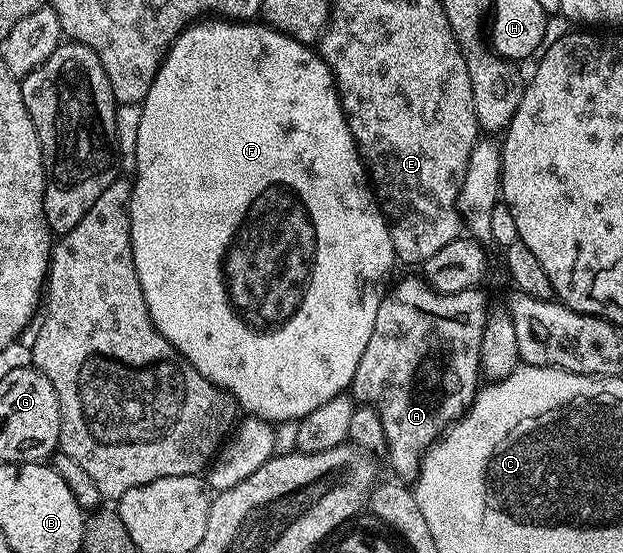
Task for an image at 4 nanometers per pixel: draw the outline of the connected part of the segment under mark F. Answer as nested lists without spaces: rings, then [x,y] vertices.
[[[198,20],[198,21],[195,21],[195,22],[194,22],[194,23],[193,23],[193,24],[191,24],[191,25],[189,25],[189,26],[187,26],[187,27],[186,27],[186,29],[184,29],[184,30],[182,30],[182,31],[181,31],[181,32],[180,32],[180,34],[179,34],[179,36],[178,36],[178,38],[177,38],[177,40],[175,40],[175,41],[174,41],[174,43],[172,43],[172,45],[170,45],[170,51],[169,51],[169,52],[167,52],[167,54],[166,54],[166,58],[165,58],[165,59],[164,59],[164,60],[163,60],[163,61],[162,61],[162,63],[160,63],[160,65],[159,65],[159,66],[158,66],[158,71],[157,71],[157,72],[156,72],[156,76],[155,76],[155,77],[154,77],[154,79],[153,79],[153,80],[152,80],[152,84],[151,84],[151,85],[150,85],[150,87],[149,87],[149,88],[148,88],[148,96],[147,96],[147,97],[146,97],[146,99],[144,99],[144,100],[143,100],[143,101],[142,101],[142,102],[141,102],[141,103],[140,103],[140,105],[141,105],[141,107],[142,107],[142,115],[141,115],[141,116],[140,116],[140,133],[138,133],[138,134],[137,134],[137,136],[136,136],[136,164],[135,164],[135,165],[134,165],[134,169],[133,169],[133,174],[132,174],[132,189],[131,189],[131,192],[130,192],[130,235],[131,235],[131,236],[132,236],[132,252],[133,252],[133,253],[134,253],[134,263],[135,263],[135,264],[136,264],[136,272],[137,272],[137,273],[138,273],[138,279],[139,279],[139,280],[140,280],[140,288],[141,288],[141,289],[142,289],[142,291],[143,291],[143,292],[144,292],[144,300],[145,300],[145,301],[146,301],[146,304],[147,304],[147,306],[148,306],[148,312],[149,312],[149,313],[150,313],[150,319],[151,319],[151,320],[152,320],[152,324],[156,324],[156,328],[157,328],[157,329],[158,329],[158,331],[160,331],[160,332],[161,332],[161,333],[162,333],[162,334],[163,334],[163,336],[165,336],[165,338],[167,338],[167,339],[168,339],[168,340],[169,340],[169,342],[170,342],[170,343],[172,343],[172,345],[173,345],[173,346],[174,346],[174,349],[175,349],[175,350],[177,350],[177,351],[178,351],[178,353],[179,353],[179,355],[181,355],[181,357],[184,357],[184,358],[186,358],[186,359],[187,359],[187,360],[188,360],[188,364],[192,364],[192,368],[196,368],[196,372],[200,372],[200,376],[204,376],[204,377],[205,377],[205,378],[206,378],[206,379],[207,379],[207,380],[208,380],[208,381],[209,381],[209,382],[211,382],[211,383],[212,383],[212,384],[216,384],[216,385],[217,385],[217,386],[221,386],[221,387],[222,387],[222,389],[224,389],[224,390],[227,390],[227,392],[228,392],[228,393],[229,393],[229,394],[231,394],[231,395],[232,395],[232,397],[234,397],[234,399],[236,399],[236,400],[237,400],[237,402],[238,402],[238,404],[239,404],[239,407],[241,407],[241,409],[242,409],[242,410],[243,410],[243,411],[245,411],[245,413],[246,413],[246,414],[247,414],[247,415],[250,415],[250,416],[253,416],[253,417],[255,417],[255,418],[263,418],[263,420],[265,420],[265,422],[268,422],[268,423],[271,423],[271,424],[279,424],[279,423],[282,423],[282,422],[288,422],[288,421],[292,421],[292,420],[294,420],[294,419],[300,419],[300,418],[303,418],[303,417],[304,417],[304,416],[308,416],[308,412],[316,412],[316,408],[320,408],[320,404],[328,404],[328,400],[332,400],[332,396],[336,396],[336,395],[337,395],[337,394],[344,394],[344,393],[347,393],[347,391],[349,391],[349,389],[350,389],[350,381],[352,381],[352,380],[353,380],[353,378],[354,378],[354,377],[355,377],[355,376],[356,376],[356,364],[360,364],[360,356],[364,356],[364,348],[368,348],[368,340],[369,340],[369,338],[371,338],[371,337],[372,337],[372,327],[373,327],[373,326],[374,326],[374,325],[375,325],[375,324],[376,324],[376,312],[380,312],[380,304],[381,304],[381,303],[382,303],[382,295],[383,295],[383,294],[385,294],[385,293],[386,293],[386,291],[387,291],[387,289],[388,289],[388,281],[387,281],[387,282],[386,282],[386,277],[388,277],[388,276],[389,276],[389,274],[390,274],[390,269],[392,269],[392,268],[393,268],[393,266],[396,266],[396,259],[395,259],[395,256],[394,256],[394,245],[393,245],[393,244],[392,244],[392,236],[391,236],[391,235],[390,235],[390,224],[389,224],[389,221],[388,221],[388,219],[387,219],[387,217],[386,217],[386,215],[385,215],[385,214],[383,214],[383,213],[382,213],[382,208],[381,208],[381,205],[380,205],[380,202],[379,202],[379,199],[378,199],[378,198],[377,198],[377,197],[376,197],[376,194],[375,194],[375,191],[374,191],[374,190],[373,190],[373,189],[372,189],[372,182],[371,182],[371,179],[370,179],[370,178],[369,178],[369,177],[368,177],[368,171],[367,171],[367,168],[366,168],[366,164],[365,164],[365,162],[363,162],[363,160],[362,160],[362,155],[361,155],[361,154],[359,154],[359,152],[358,152],[358,144],[357,144],[357,142],[355,142],[355,140],[354,140],[354,137],[353,137],[353,136],[352,136],[352,132],[351,132],[351,131],[350,131],[350,129],[349,129],[349,128],[348,128],[348,120],[347,120],[347,119],[346,119],[346,114],[345,114],[345,113],[344,113],[344,111],[342,111],[342,102],[341,102],[341,100],[339,100],[339,98],[338,98],[338,86],[337,86],[337,84],[336,84],[336,83],[334,83],[334,73],[332,73],[332,72],[331,72],[331,71],[330,71],[330,69],[329,69],[329,68],[328,68],[328,64],[327,64],[327,63],[326,63],[326,62],[325,62],[325,60],[324,60],[324,59],[322,59],[322,56],[321,56],[321,53],[319,53],[319,51],[318,51],[318,50],[317,50],[317,49],[314,49],[314,48],[311,48],[311,47],[310,47],[310,46],[309,46],[309,45],[307,45],[307,43],[305,43],[305,42],[297,42],[297,41],[296,41],[296,40],[292,40],[292,36],[288,36],[288,35],[287,35],[287,34],[285,34],[285,33],[284,33],[284,32],[280,32],[280,31],[279,31],[279,30],[275,30],[275,29],[274,29],[274,27],[273,27],[273,26],[271,26],[271,25],[269,25],[269,24],[263,24],[263,23],[262,23],[262,22],[261,22],[261,21],[258,21],[258,20]]]

